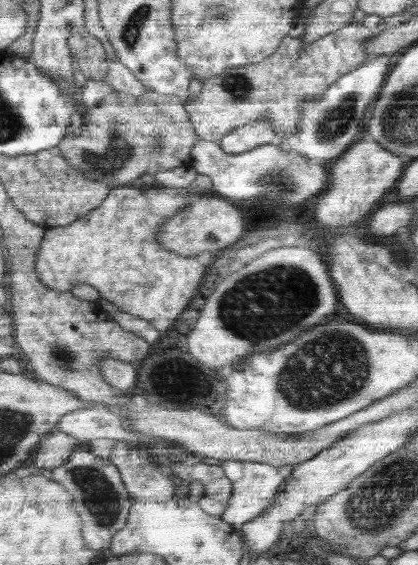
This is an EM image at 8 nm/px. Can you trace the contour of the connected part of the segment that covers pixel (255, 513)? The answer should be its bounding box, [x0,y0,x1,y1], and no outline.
[222,460,295,529]

